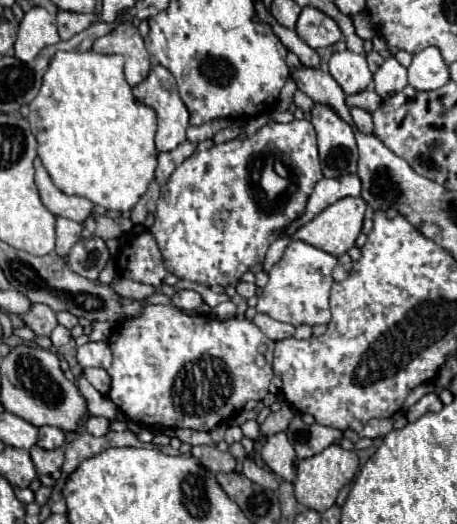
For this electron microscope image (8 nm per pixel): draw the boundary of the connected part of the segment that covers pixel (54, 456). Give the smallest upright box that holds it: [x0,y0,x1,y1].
[29,445,63,475]

